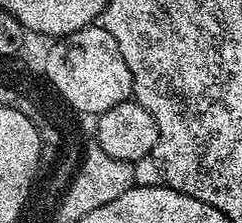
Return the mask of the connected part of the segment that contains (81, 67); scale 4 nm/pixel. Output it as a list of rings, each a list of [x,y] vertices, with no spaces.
[[[99,23],[87,24],[82,30],[51,41],[44,56],[44,72],[56,92],[76,112],[85,112],[89,118],[100,116],[110,106],[133,99],[132,75],[118,42]]]

